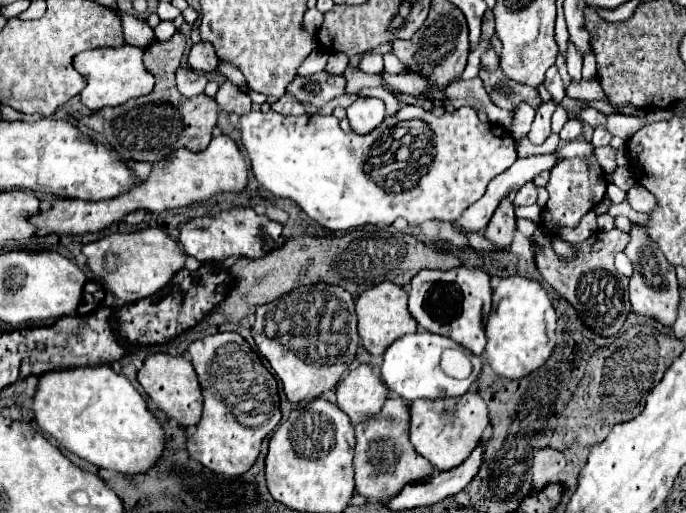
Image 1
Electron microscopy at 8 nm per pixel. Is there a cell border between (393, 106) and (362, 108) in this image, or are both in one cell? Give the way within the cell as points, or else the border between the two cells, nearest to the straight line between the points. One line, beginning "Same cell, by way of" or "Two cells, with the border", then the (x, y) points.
Two cells, with the border (361, 97), (380, 98), (385, 103), (387, 116)

